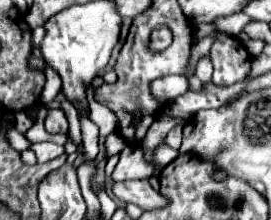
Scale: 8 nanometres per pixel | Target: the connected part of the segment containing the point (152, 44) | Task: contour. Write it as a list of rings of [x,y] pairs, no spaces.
[[[159,25],[151,31],[151,41],[149,41],[149,49],[151,51],[161,51],[167,49],[167,45],[171,45],[171,29],[167,29],[165,25]]]

